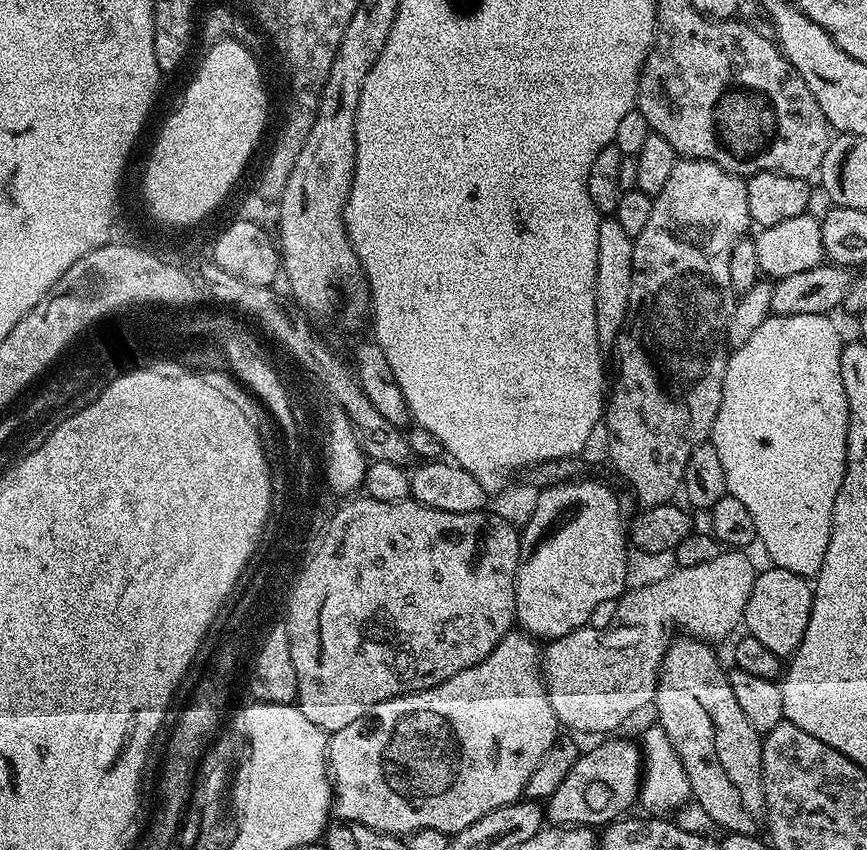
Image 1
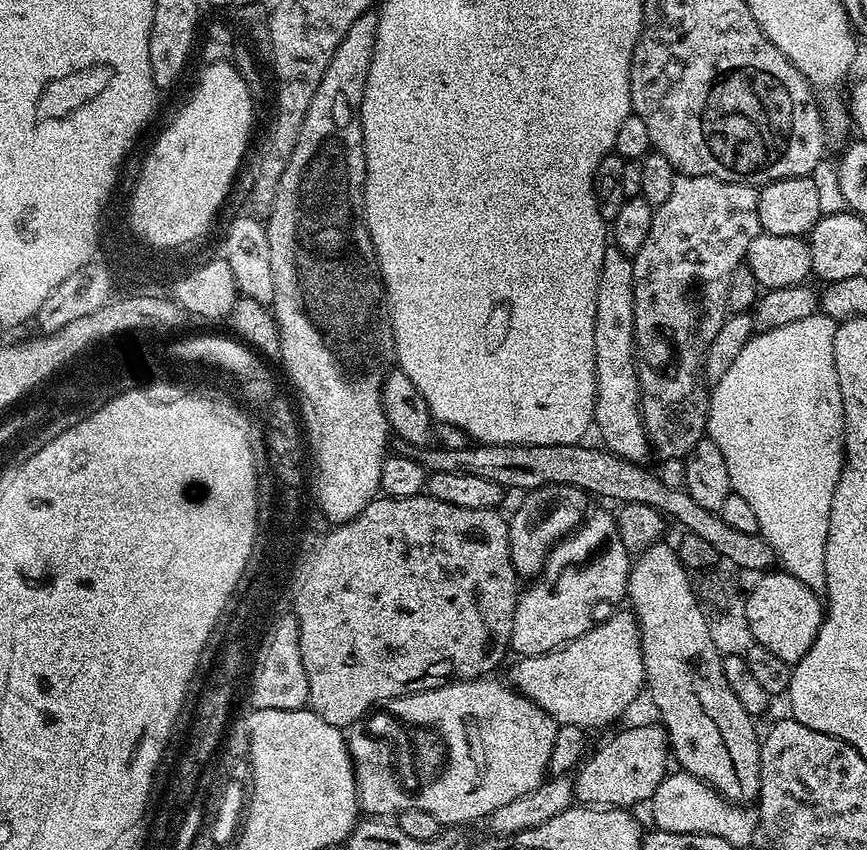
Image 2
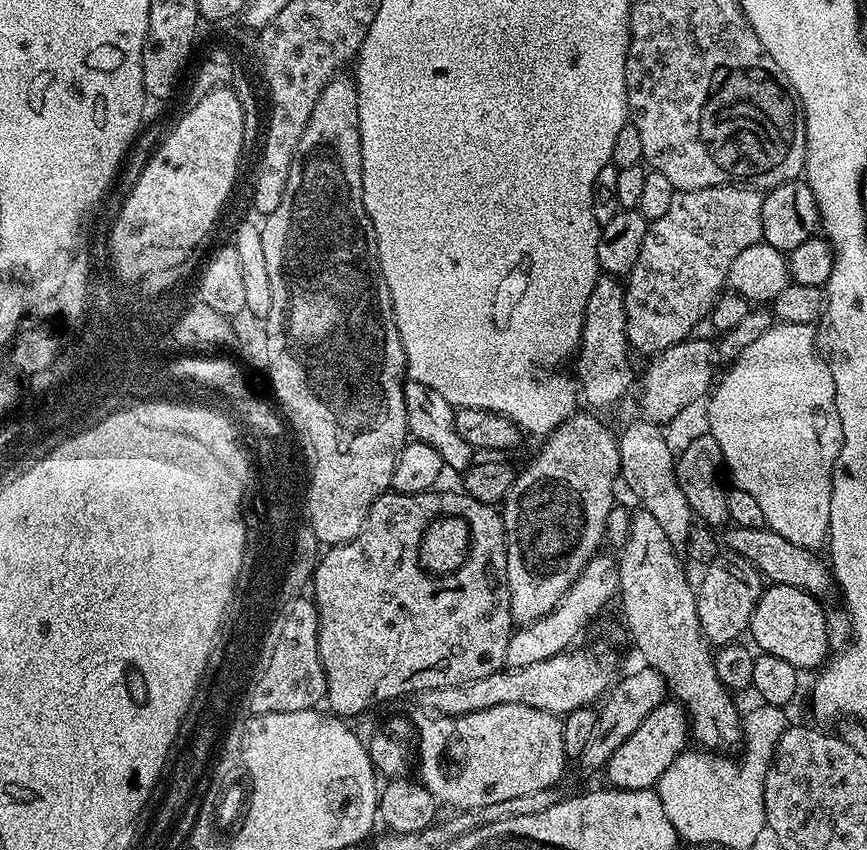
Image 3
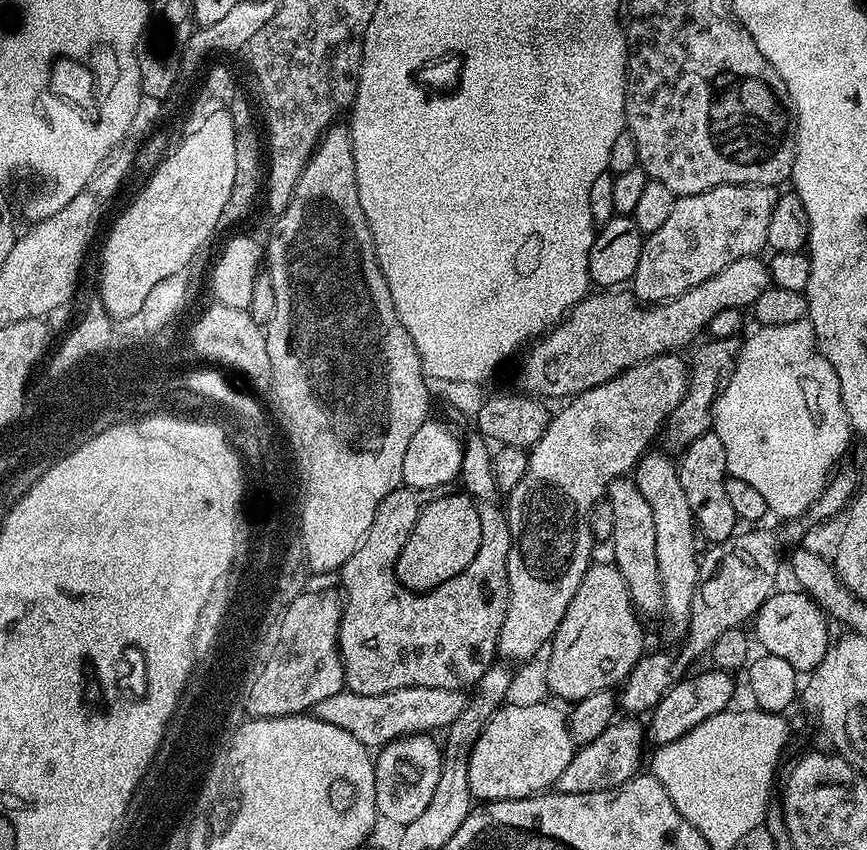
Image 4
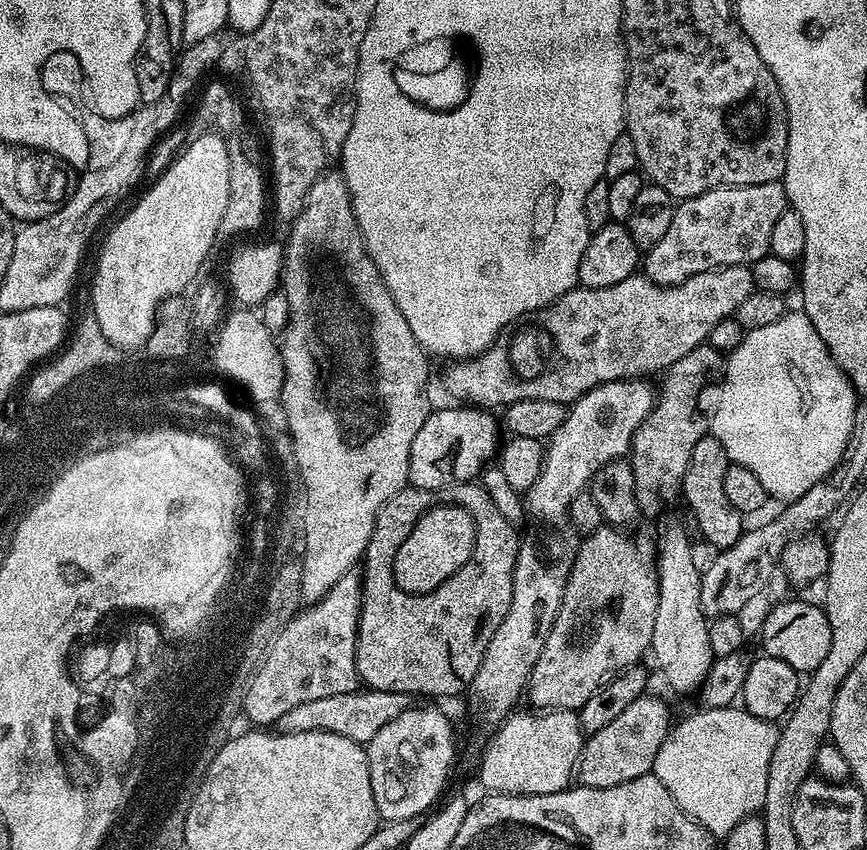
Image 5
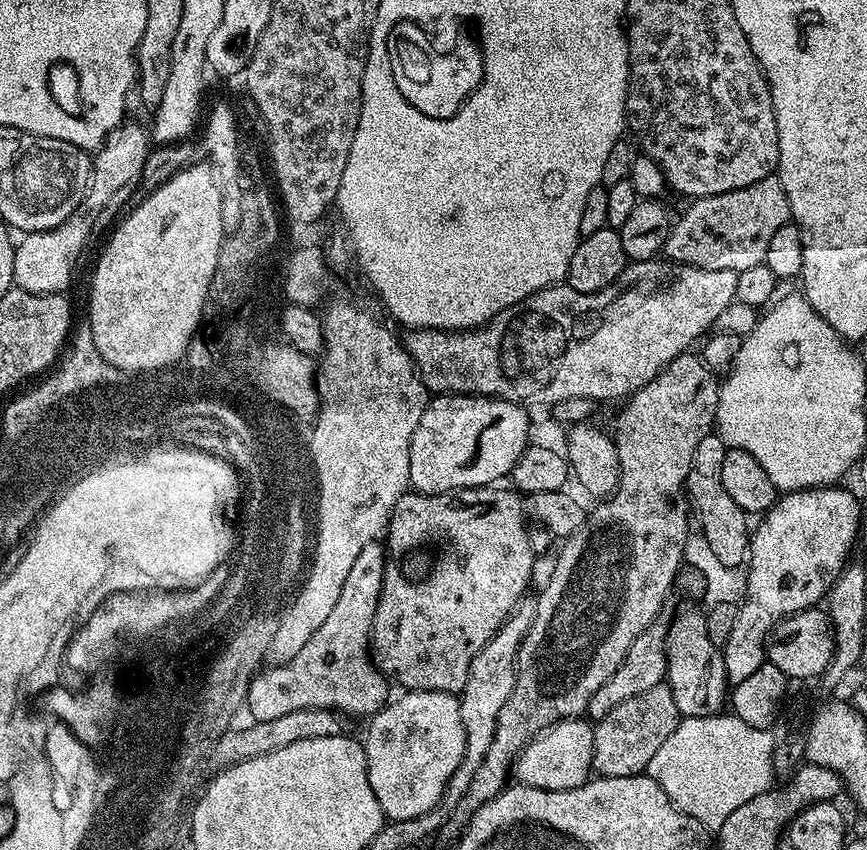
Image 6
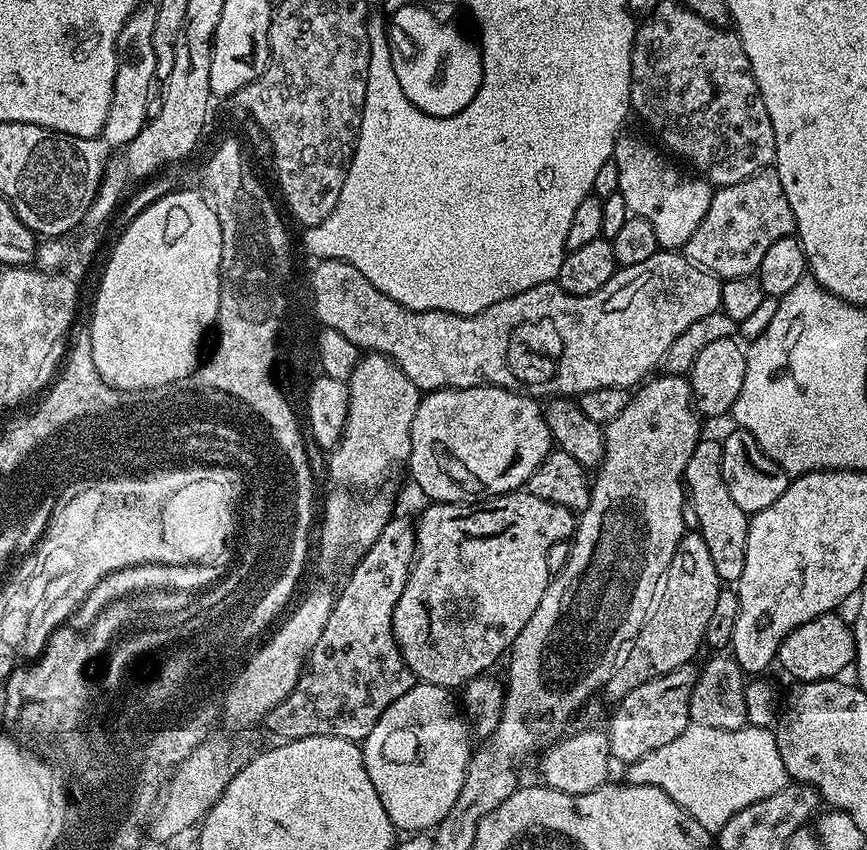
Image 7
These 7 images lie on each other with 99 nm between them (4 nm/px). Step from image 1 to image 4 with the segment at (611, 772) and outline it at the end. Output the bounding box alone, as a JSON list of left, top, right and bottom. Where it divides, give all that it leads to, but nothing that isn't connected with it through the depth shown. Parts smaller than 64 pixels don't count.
[646,670,736,746]

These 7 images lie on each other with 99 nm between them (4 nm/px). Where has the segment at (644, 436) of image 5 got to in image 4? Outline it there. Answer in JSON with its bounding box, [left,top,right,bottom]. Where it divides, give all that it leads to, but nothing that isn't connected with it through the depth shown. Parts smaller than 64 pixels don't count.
[666,338,742,446]

